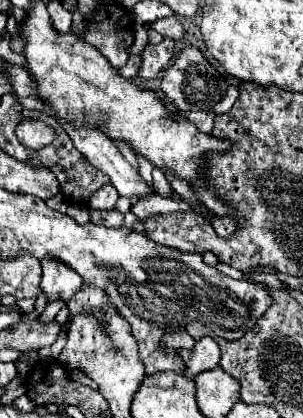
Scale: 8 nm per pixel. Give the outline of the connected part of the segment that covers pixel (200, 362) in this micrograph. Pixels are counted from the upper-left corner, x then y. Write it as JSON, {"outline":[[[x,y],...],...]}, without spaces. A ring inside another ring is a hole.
{"outline":[[[212,337],[198,339],[190,351],[178,351],[178,355],[186,363],[186,377],[190,379],[220,363],[220,347]]]}

